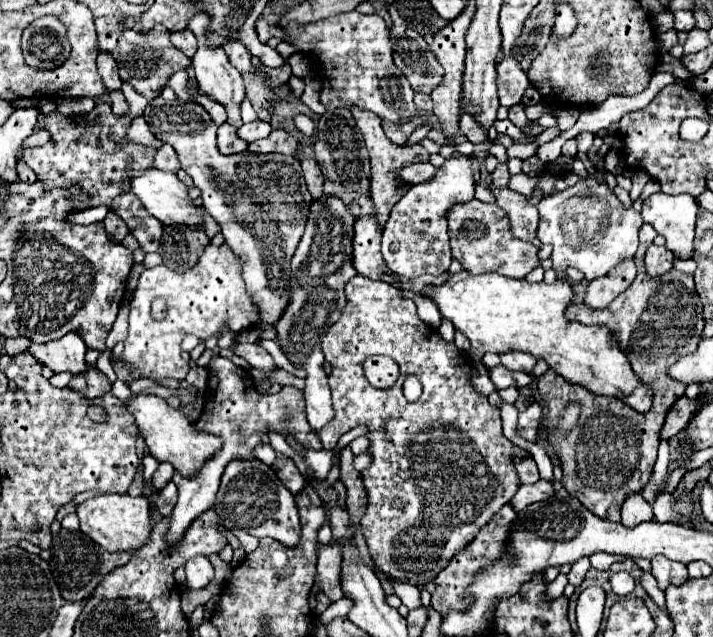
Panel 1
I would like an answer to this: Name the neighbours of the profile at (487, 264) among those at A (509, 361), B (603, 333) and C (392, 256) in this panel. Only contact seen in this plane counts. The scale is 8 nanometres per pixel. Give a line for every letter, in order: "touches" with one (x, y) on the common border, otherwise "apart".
A: apart
B: touches (493, 272)
C: touches (447, 223)

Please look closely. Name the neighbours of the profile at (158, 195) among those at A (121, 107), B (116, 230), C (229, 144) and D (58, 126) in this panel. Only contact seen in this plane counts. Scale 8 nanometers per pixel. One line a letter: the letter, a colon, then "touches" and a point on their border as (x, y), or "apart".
A: apart
B: apart
C: apart
D: touches (147, 209)

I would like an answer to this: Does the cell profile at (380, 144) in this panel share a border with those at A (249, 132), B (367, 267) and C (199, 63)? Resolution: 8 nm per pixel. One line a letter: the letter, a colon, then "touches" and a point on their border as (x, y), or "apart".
A: apart
B: touches (379, 223)
C: apart

